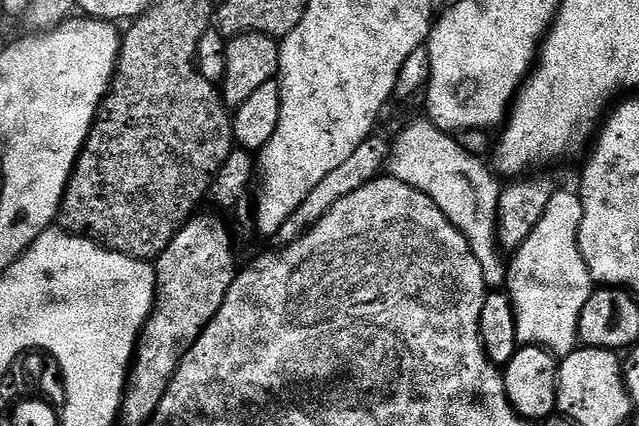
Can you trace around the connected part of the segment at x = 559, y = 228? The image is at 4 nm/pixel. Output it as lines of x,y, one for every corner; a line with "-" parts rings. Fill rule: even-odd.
557,189
549,199
543,217
531,235
512,254
508,264
506,290
514,309
516,333
520,344
537,345
554,355
573,352
578,346
578,321
581,311
595,288
595,282
578,245
578,229
582,218
582,201
574,190

